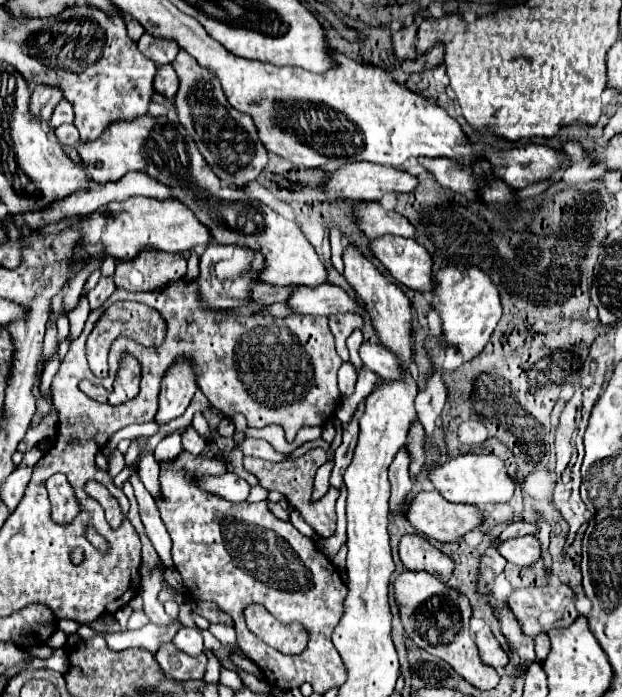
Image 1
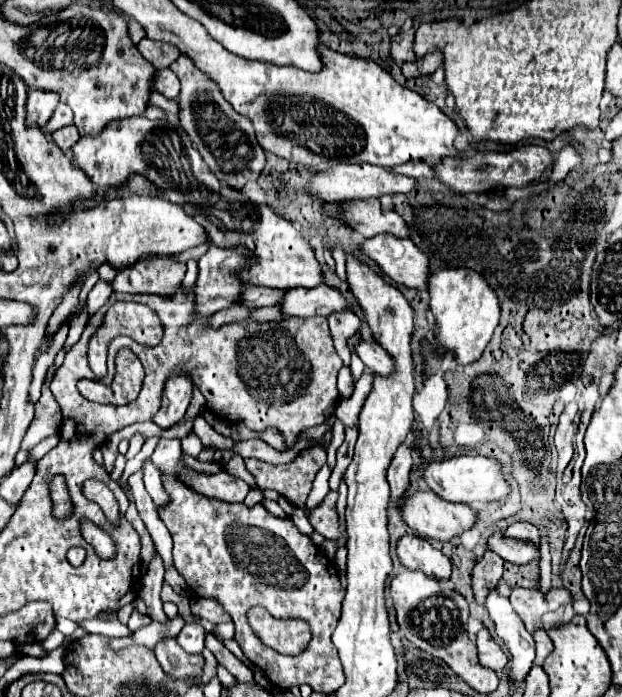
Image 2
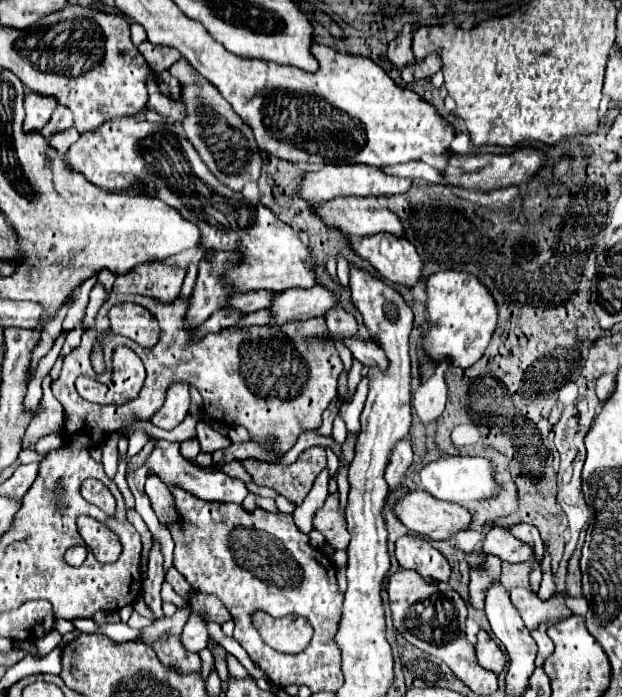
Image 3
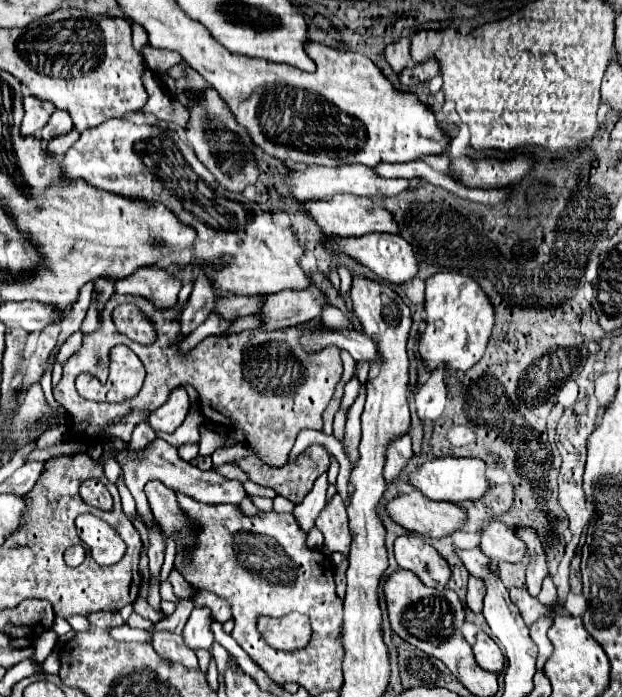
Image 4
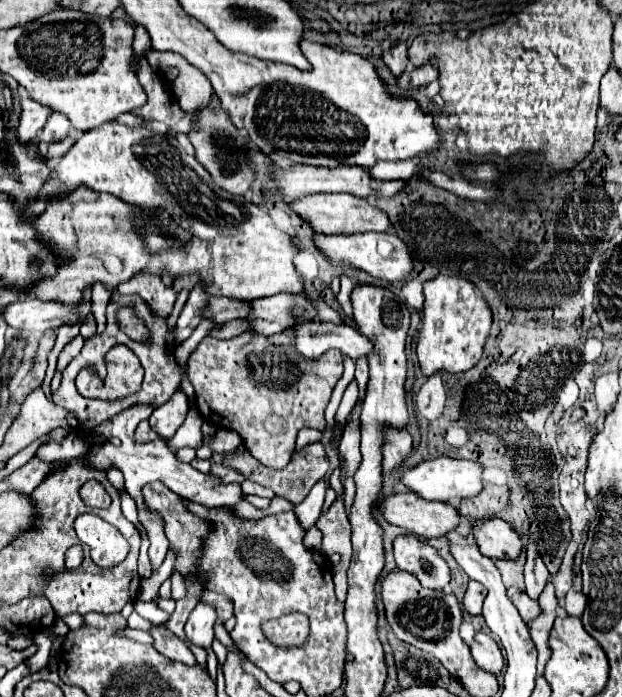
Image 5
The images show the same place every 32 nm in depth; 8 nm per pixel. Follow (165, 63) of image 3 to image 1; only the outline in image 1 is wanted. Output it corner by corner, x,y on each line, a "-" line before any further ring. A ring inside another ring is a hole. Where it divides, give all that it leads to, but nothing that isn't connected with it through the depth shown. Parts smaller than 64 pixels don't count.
148,32
142,34
142,40
138,40
138,48
144,56
158,64
168,64
178,54
176,40
160,40
156,36
148,36

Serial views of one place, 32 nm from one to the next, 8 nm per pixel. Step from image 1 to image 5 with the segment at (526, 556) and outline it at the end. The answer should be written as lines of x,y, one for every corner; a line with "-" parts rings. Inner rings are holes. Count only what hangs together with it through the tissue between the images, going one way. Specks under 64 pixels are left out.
490,518
474,528
478,548
492,560
518,560
522,554
520,536
500,518

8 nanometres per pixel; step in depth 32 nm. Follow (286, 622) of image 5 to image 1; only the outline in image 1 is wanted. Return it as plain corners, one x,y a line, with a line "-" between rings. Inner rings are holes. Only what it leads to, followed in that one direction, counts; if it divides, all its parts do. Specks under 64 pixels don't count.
250,604
244,610
244,620
248,630
254,630
261,640
284,654
300,654
306,648
308,634
300,624
280,624
260,604

